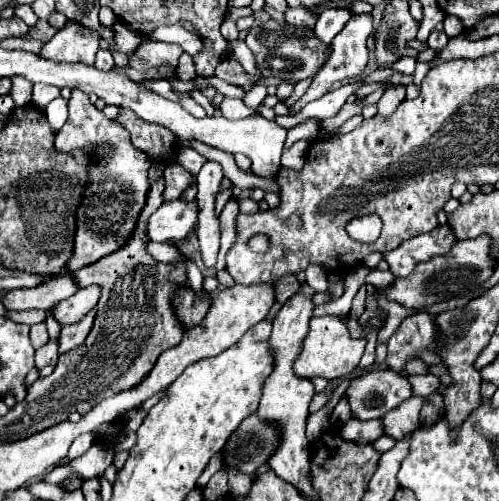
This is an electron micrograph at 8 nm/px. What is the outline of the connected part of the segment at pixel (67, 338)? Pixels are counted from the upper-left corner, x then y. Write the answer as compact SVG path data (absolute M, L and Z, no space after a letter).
M93 308L93 310L91 310L89 314L85 314L79 322L63 326L61 338L59 338L59 354L67 352L67 350L71 350L71 348L75 348L75 346L81 346L81 342L85 342L89 330L93 328L95 314L97 314L97 310Z

